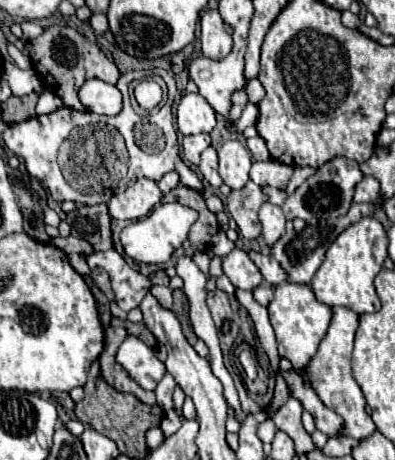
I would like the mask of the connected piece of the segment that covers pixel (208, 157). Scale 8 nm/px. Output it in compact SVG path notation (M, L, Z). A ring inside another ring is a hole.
M212 146L202 152L202 160L200 160L198 168L200 168L206 182L222 184L222 182L214 182L214 180L218 180L218 156L216 156L216 150Z

